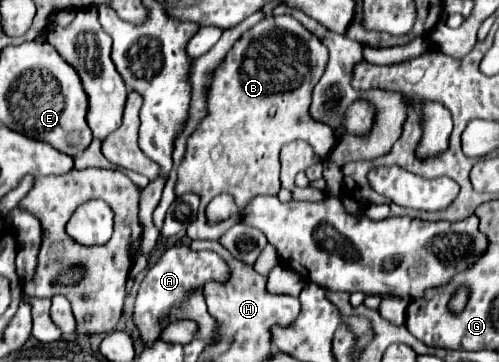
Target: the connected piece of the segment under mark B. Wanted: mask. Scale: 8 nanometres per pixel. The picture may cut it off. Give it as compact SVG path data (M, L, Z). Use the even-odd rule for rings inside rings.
M293 16L267 18L259 24L259 32L257 26L253 26L235 42L223 64L215 70L215 78L211 82L209 98L207 98L209 114L199 124L197 132L187 140L187 156L179 166L179 180L175 186L177 196L185 192L195 192L201 198L196 219L187 225L189 238L219 240L233 224L241 220L241 214L233 214L229 220L221 222L219 226L207 226L205 210L209 200L217 194L223 192L233 194L235 204L239 208L245 208L255 196L277 196L277 192L281 190L279 150L283 144L293 140L309 140L317 156L321 158L329 156L335 144L333 132L321 122L315 124L313 118L309 118L309 92L317 84L319 76L325 72L327 60L329 60L329 50L321 44L321 40L315 34L311 34ZM301 64L305 64L307 76L301 76Z

